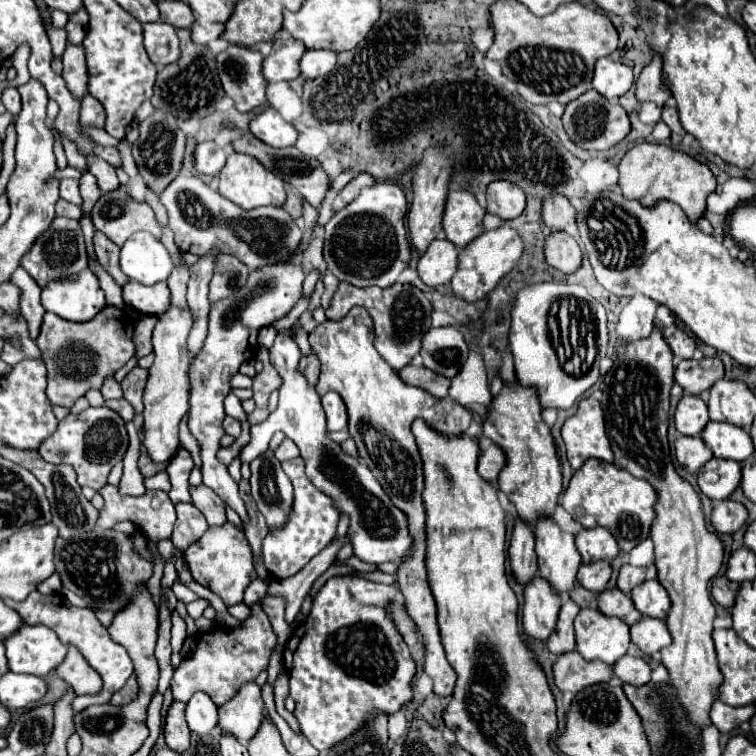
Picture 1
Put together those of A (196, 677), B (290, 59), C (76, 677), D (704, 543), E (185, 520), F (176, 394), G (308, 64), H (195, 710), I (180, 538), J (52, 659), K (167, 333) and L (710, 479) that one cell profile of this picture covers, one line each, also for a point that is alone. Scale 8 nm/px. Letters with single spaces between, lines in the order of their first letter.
A
B
C
D
E I
F K
G
H
J
L

